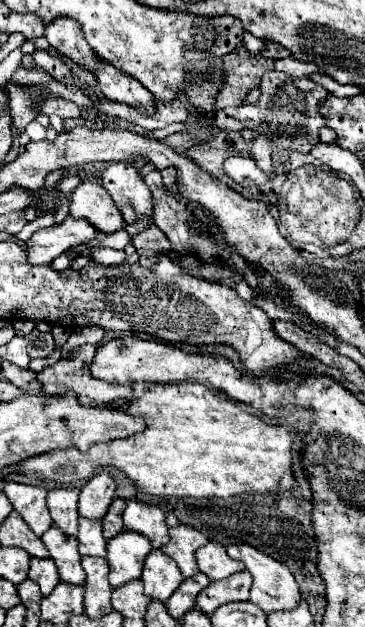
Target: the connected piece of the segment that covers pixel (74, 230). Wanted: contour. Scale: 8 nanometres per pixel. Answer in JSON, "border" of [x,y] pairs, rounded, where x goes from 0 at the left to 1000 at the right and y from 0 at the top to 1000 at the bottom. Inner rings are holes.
{"border":[[[192,344],[132,367],[104,367],[88,373],[88,380],[71,386],[82,392],[77,399],[77,418],[82,421],[137,421],[153,408],[175,405],[181,399],[241,389],[274,373],[268,364],[258,364],[241,351],[197,351]]]}

